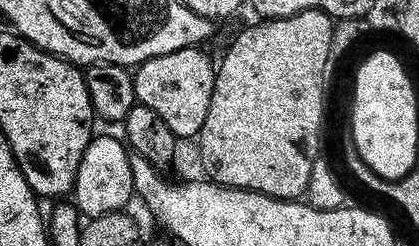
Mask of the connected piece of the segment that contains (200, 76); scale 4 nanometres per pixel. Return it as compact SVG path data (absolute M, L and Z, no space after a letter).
M197 46L181 48L165 56L153 56L133 70L136 103L145 108L153 108L153 112L157 112L157 116L169 124L179 140L198 136L209 112L217 66L205 51Z

